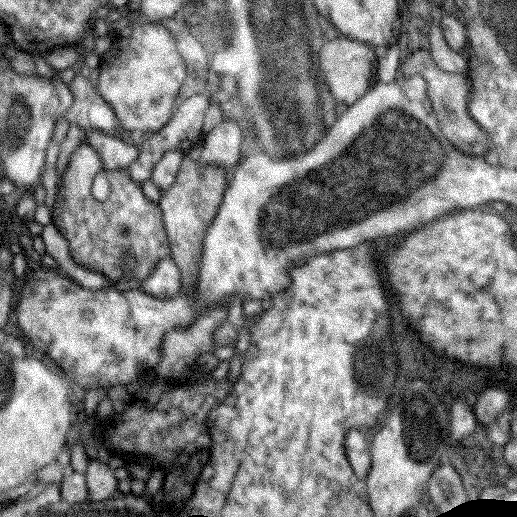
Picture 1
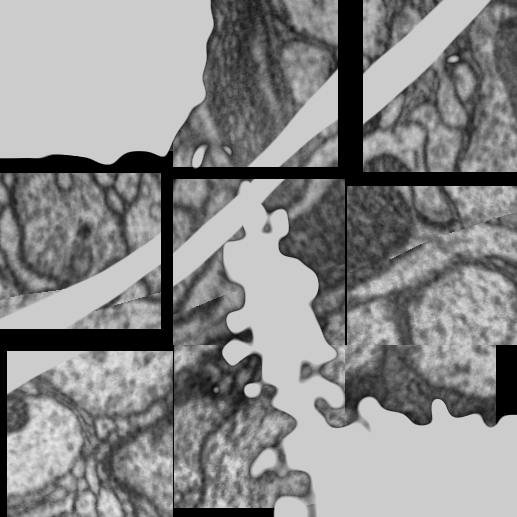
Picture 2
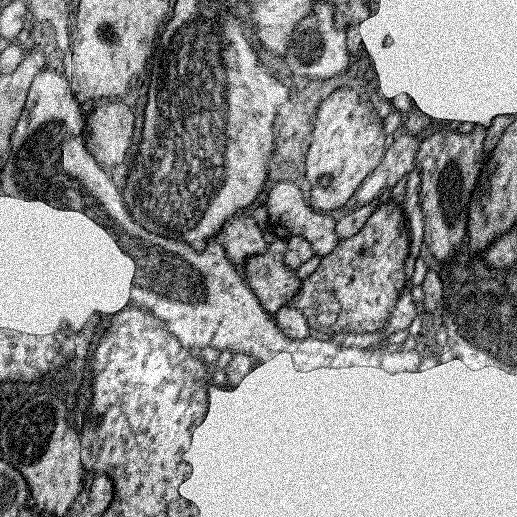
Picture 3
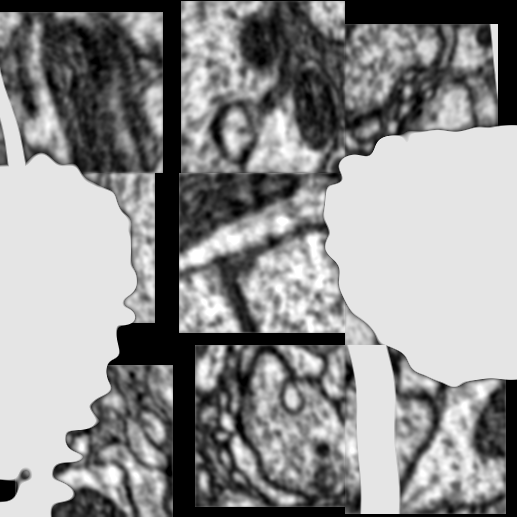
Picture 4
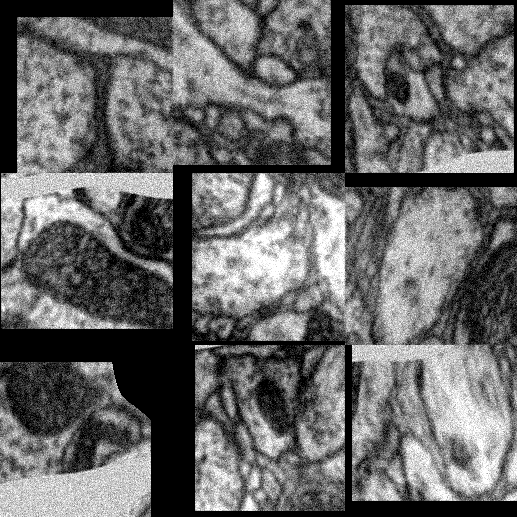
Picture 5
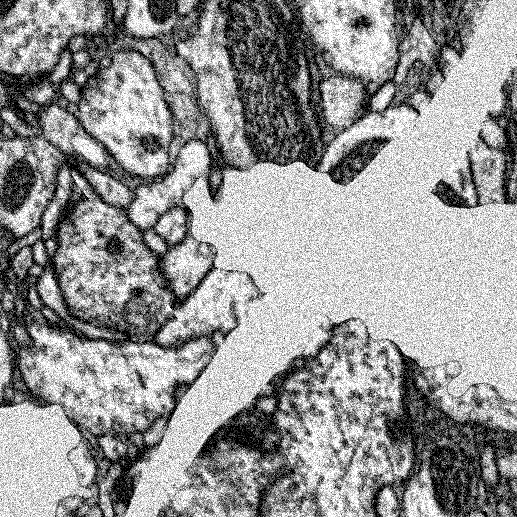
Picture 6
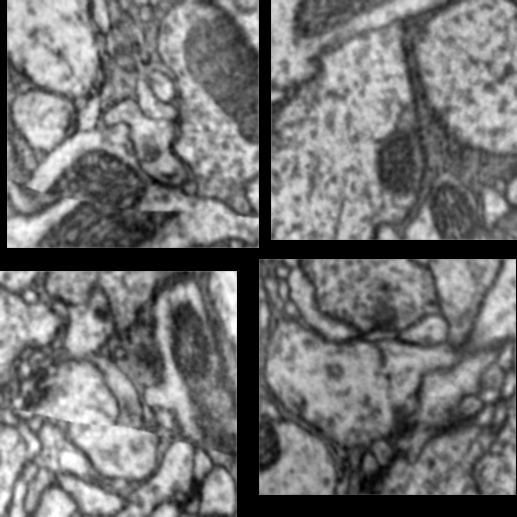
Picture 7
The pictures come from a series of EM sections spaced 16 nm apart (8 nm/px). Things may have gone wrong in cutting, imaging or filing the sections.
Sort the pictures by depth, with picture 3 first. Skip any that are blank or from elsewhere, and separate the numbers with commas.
3, 6, 5, 2, 4, 1, 7

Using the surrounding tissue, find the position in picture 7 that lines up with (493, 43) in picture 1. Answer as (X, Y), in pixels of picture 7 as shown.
(204, 94)

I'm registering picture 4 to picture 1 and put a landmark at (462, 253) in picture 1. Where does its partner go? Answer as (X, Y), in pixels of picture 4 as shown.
(310, 272)

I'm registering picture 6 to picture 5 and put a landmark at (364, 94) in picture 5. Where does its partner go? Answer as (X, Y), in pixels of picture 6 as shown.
(203, 10)

